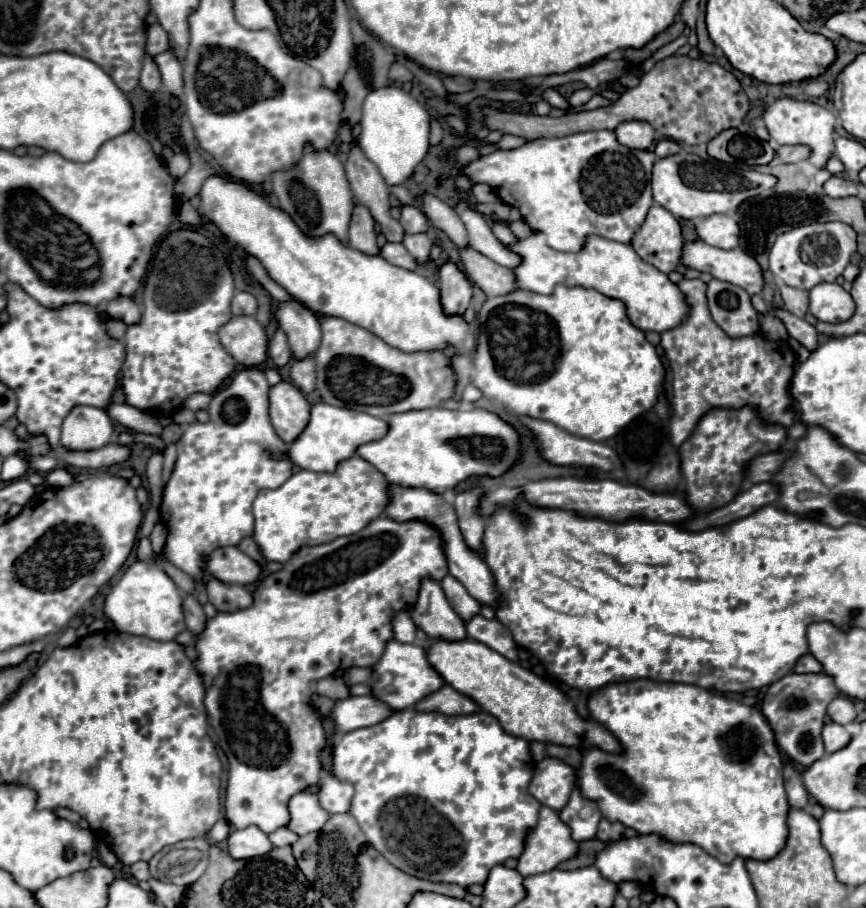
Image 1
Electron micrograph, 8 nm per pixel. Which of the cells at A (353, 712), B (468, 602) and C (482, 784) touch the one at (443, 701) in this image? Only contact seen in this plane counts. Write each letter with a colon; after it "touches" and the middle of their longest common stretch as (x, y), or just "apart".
A: apart
B: apart
C: touches (446, 713)

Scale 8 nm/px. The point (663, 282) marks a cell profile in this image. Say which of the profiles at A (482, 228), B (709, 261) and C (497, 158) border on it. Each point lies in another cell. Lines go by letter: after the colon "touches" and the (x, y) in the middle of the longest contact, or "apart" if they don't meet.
A: touches (516, 254)
B: apart
C: touches (584, 243)

